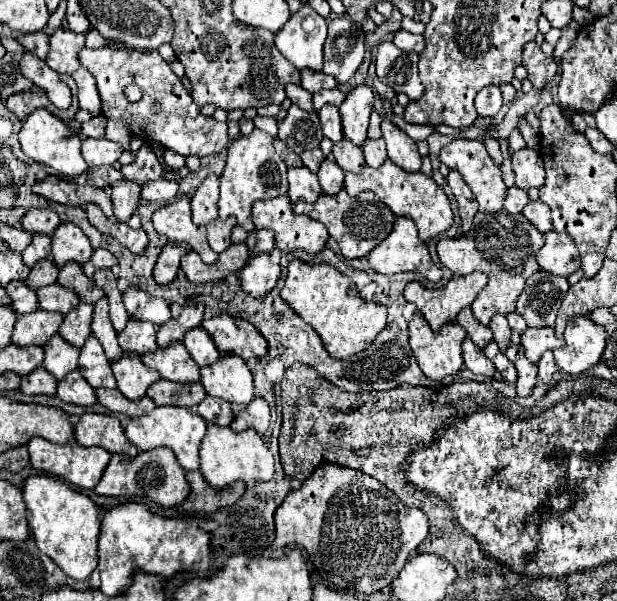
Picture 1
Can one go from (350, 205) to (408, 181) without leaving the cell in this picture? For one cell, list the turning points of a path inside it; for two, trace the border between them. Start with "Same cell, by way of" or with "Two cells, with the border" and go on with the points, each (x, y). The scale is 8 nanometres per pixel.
Two cells, with the border (344, 187), (346, 187), (348, 194), (352, 196), (357, 196), (363, 191), (374, 192), (397, 217)

